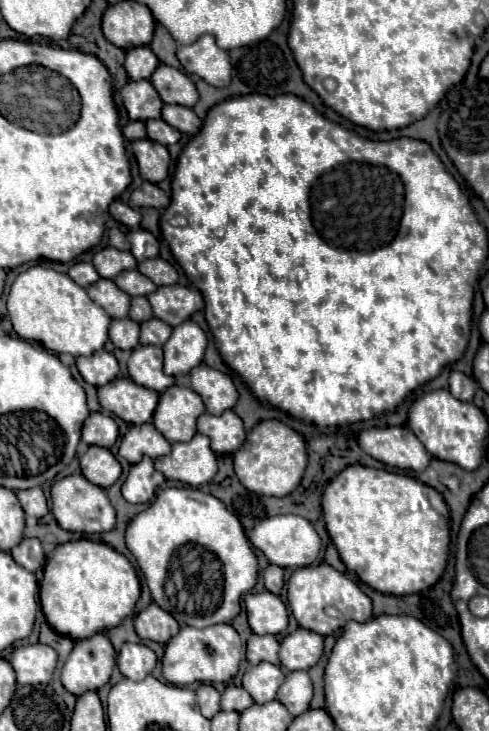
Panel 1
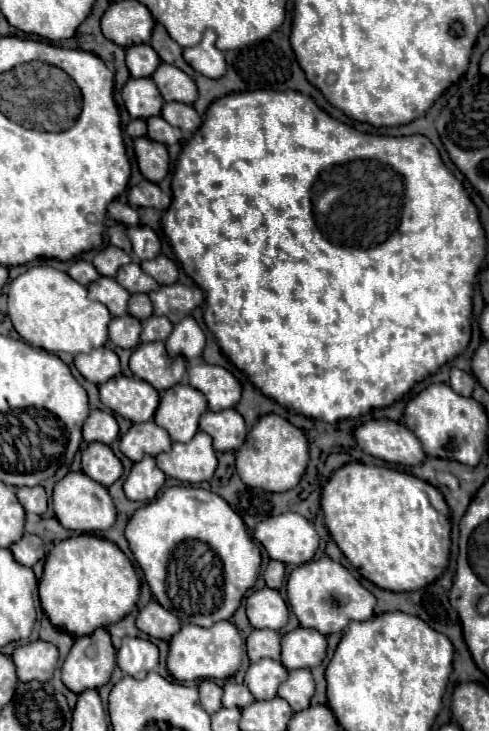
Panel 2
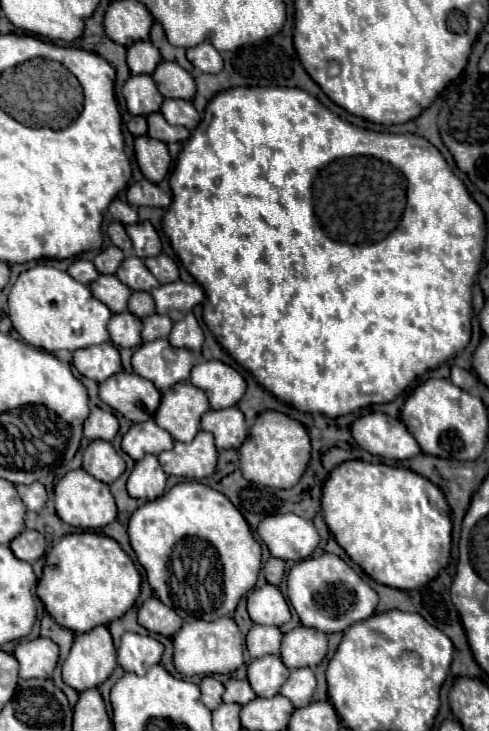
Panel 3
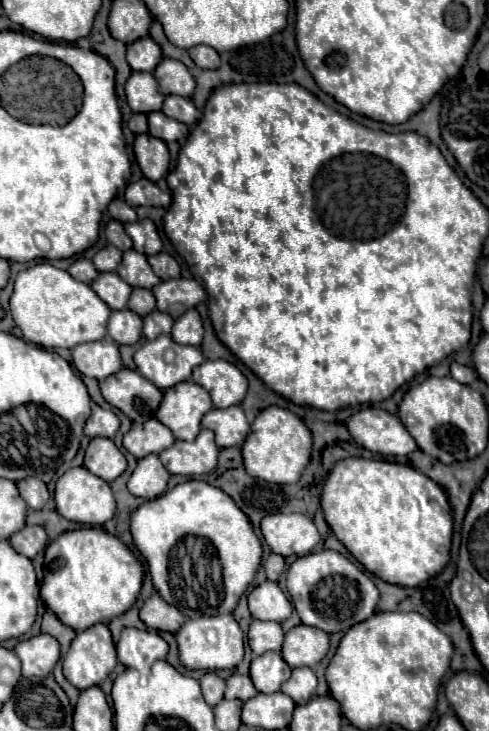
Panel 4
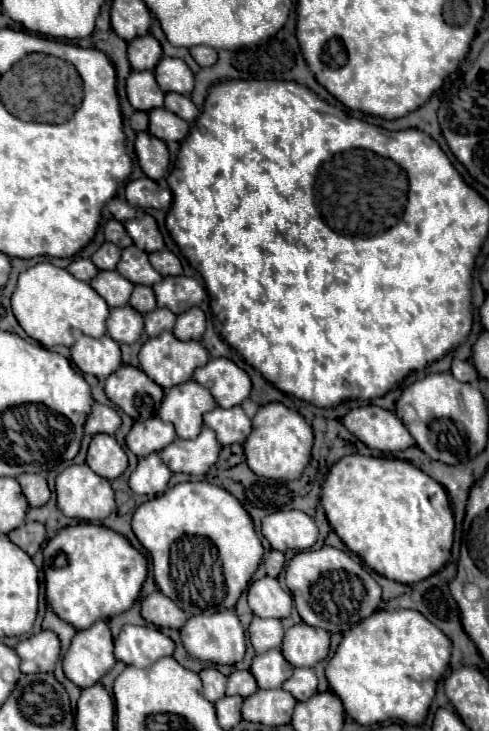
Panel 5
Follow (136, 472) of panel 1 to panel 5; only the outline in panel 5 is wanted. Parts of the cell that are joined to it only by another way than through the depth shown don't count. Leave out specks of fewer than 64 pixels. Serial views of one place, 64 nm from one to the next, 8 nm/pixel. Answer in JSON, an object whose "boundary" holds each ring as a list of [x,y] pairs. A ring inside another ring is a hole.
{"boundary":[[[150,454],[142,458],[136,466],[136,470],[130,476],[130,488],[134,494],[146,494],[146,496],[160,496],[170,480],[172,472],[168,466],[160,460],[158,454]]]}

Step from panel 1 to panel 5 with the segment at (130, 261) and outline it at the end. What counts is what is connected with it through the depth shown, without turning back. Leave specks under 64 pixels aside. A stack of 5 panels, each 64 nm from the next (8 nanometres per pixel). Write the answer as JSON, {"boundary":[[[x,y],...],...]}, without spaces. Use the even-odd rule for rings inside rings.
{"boundary":[[[104,242],[100,250],[92,256],[92,262],[96,264],[98,270],[114,270],[120,260],[120,248],[112,242]]]}

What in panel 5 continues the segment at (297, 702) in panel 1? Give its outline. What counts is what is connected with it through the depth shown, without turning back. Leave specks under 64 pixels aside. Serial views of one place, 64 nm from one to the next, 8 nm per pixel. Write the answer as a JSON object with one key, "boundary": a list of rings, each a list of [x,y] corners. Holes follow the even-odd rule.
{"boundary":[[[294,668],[292,678],[288,678],[282,688],[290,692],[298,702],[304,702],[316,694],[316,674],[312,668]]]}

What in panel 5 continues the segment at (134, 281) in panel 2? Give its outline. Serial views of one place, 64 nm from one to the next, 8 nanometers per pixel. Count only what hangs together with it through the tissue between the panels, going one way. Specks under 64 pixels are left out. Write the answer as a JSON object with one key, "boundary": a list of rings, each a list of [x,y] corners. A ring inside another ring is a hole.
{"boundary":[[[128,246],[122,250],[122,258],[116,270],[132,284],[152,286],[162,280],[162,276],[152,268],[148,254],[144,250],[138,250],[136,246]]]}

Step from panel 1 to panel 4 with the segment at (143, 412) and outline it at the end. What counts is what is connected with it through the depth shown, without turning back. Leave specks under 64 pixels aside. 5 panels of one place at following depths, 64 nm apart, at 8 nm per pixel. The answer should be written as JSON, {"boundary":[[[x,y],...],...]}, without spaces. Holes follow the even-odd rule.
{"boundary":[[[122,368],[100,382],[102,396],[108,404],[122,410],[132,422],[146,422],[154,418],[162,400],[162,390],[136,370]]]}

